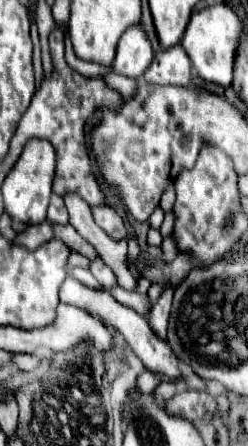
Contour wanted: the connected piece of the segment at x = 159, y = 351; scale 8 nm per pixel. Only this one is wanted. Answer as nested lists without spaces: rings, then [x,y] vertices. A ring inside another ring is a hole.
[[[68,277],[66,283],[64,283],[62,289],[60,289],[60,301],[62,301],[62,303],[76,305],[76,307],[82,307],[82,309],[88,309],[90,313],[94,313],[94,315],[98,315],[100,319],[104,319],[104,323],[108,323],[108,325],[112,325],[114,329],[118,329],[118,331],[124,335],[126,343],[132,347],[132,351],[138,355],[138,359],[140,359],[150,371],[160,373],[160,375],[164,375],[166,379],[170,379],[170,381],[174,381],[174,383],[182,379],[180,363],[178,363],[176,355],[172,353],[170,345],[164,343],[164,341],[160,341],[160,339],[150,331],[148,321],[146,321],[144,317],[140,317],[134,309],[120,305],[110,293],[88,289],[88,287],[84,287],[82,283],[76,283],[72,277]]]

